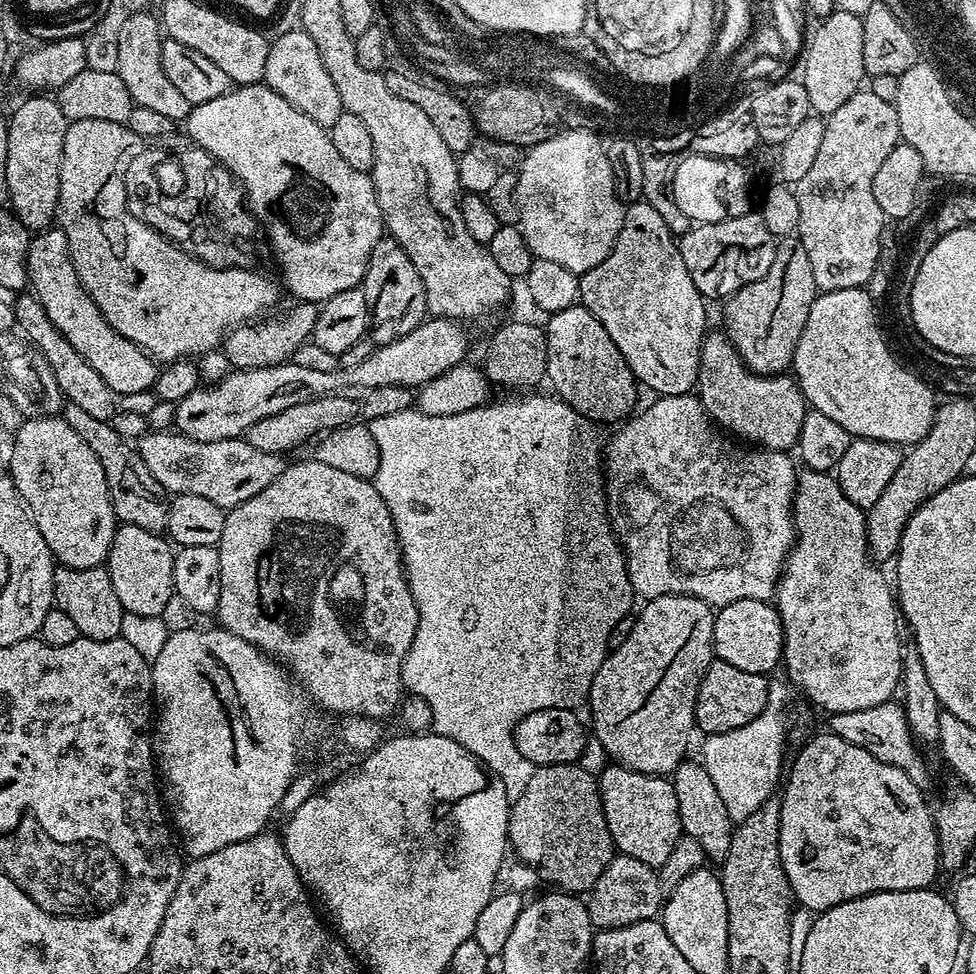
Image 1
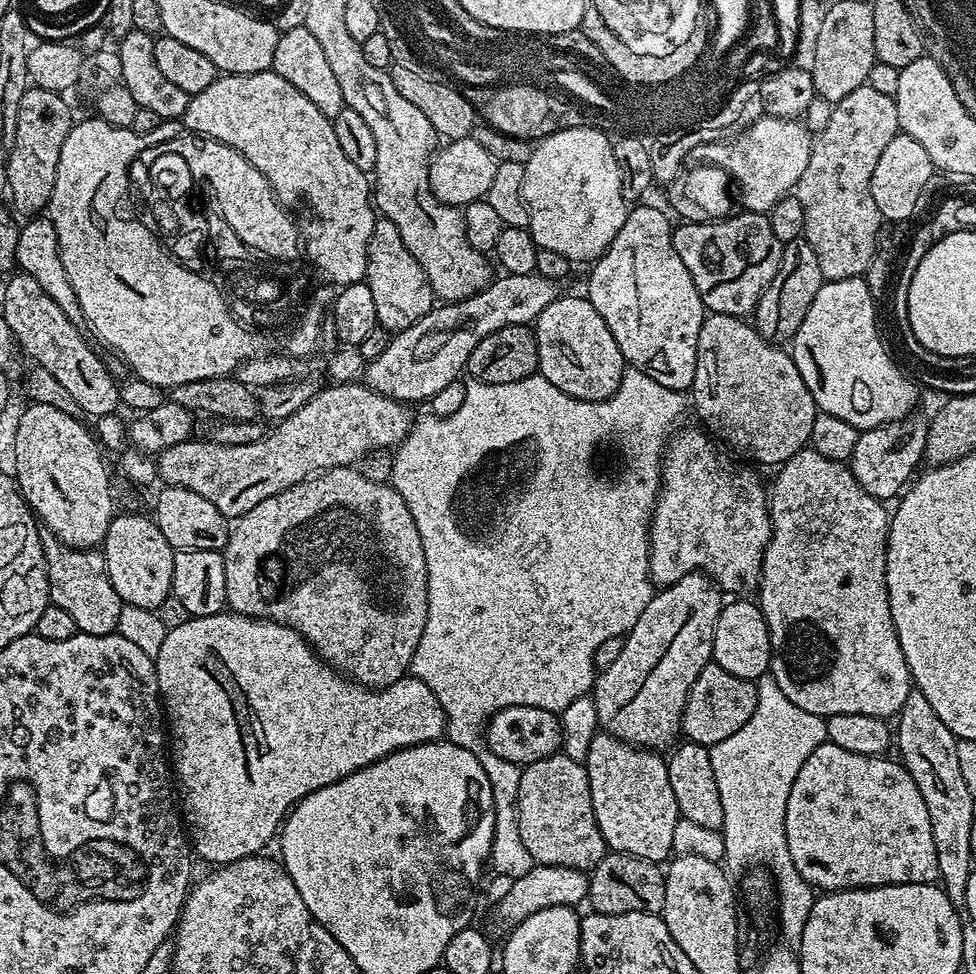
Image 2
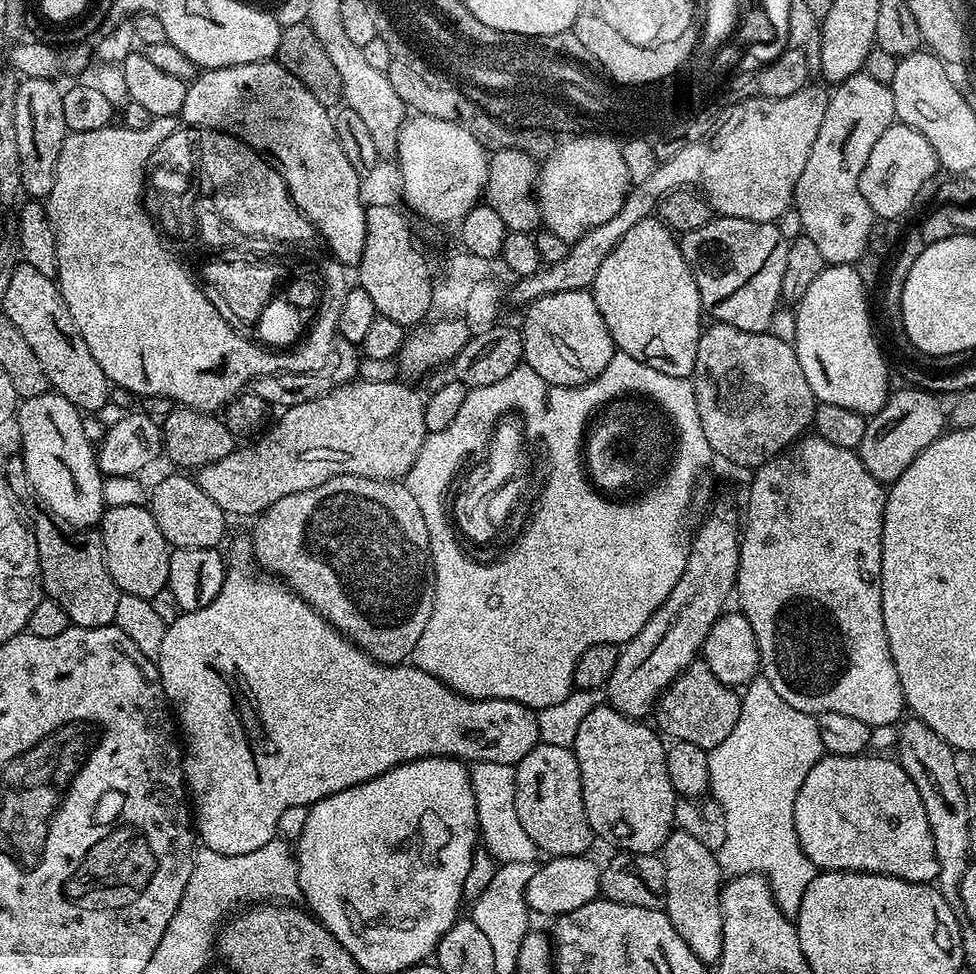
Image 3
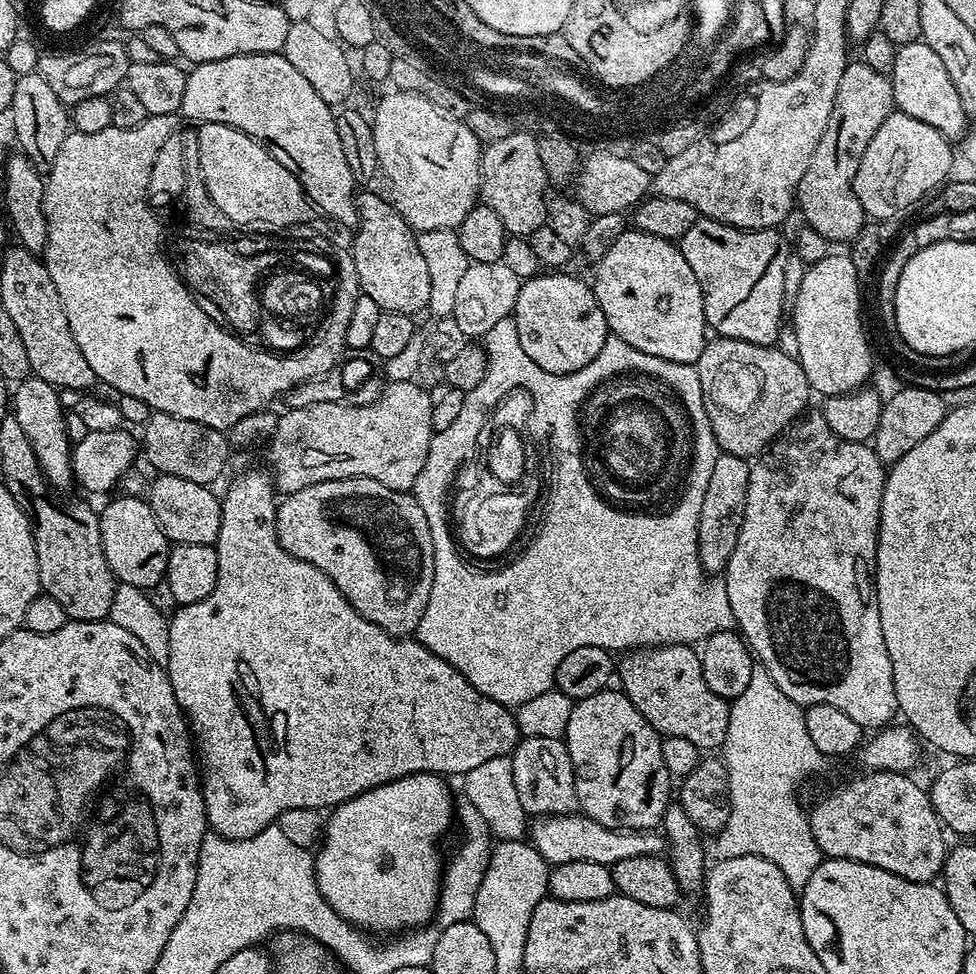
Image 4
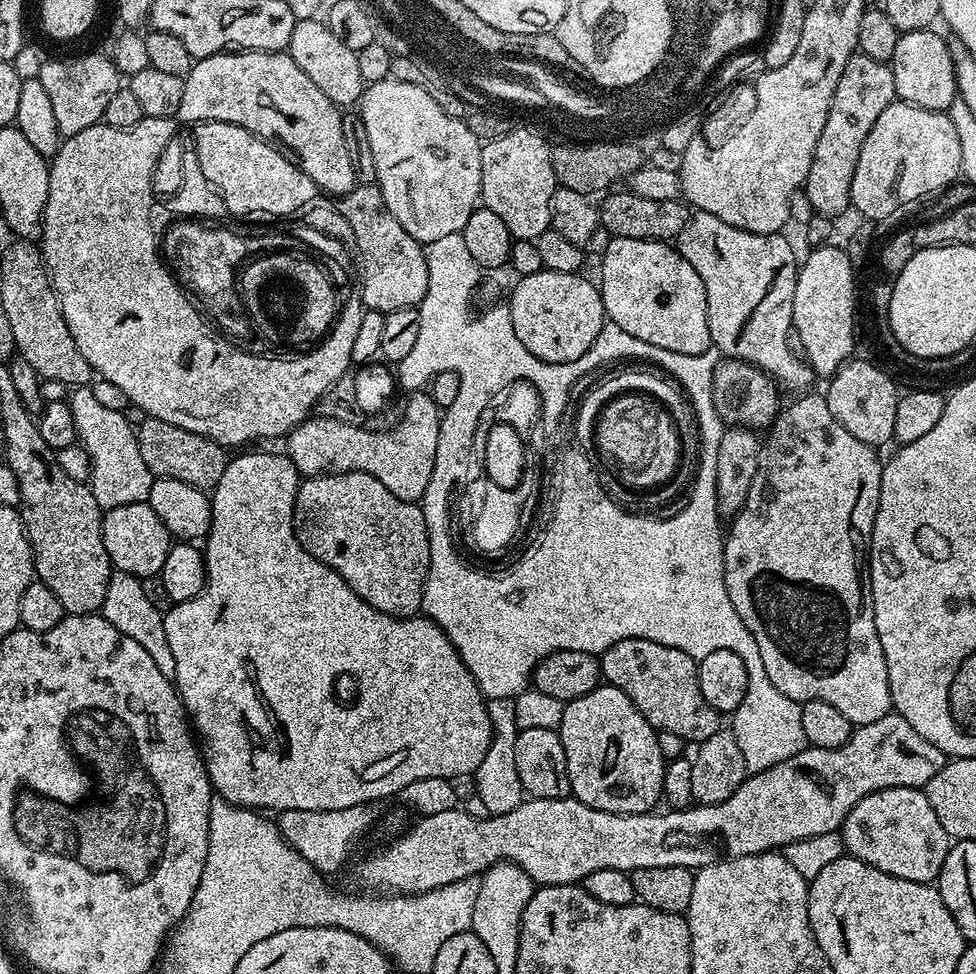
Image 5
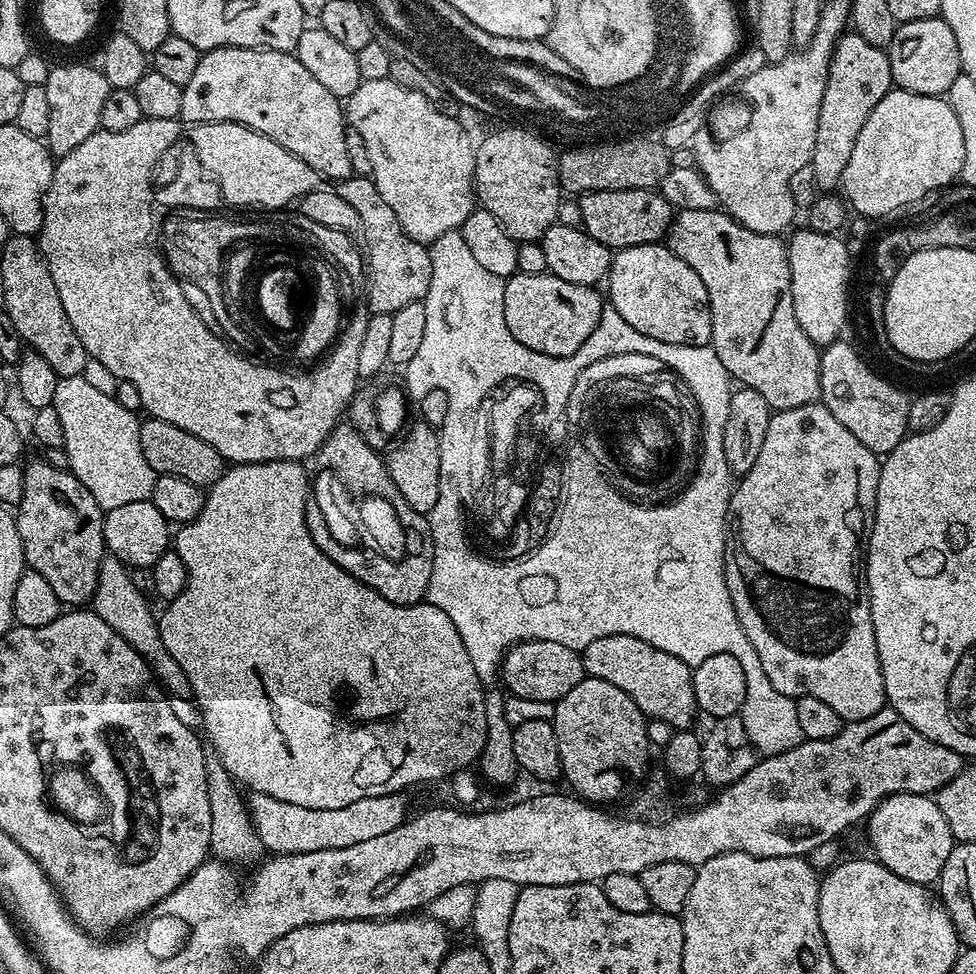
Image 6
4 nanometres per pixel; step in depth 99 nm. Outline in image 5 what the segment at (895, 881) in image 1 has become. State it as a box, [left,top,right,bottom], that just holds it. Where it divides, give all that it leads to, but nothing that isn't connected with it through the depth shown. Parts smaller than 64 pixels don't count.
[842,788,950,884]

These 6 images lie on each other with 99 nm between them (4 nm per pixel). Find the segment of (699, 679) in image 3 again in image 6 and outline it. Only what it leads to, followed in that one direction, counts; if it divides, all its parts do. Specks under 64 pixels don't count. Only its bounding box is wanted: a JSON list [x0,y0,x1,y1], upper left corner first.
[582,634,698,730]

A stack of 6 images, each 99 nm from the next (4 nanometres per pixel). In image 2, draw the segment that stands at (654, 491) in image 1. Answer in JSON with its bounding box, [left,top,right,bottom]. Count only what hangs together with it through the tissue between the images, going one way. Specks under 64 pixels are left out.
[648,428,772,594]

